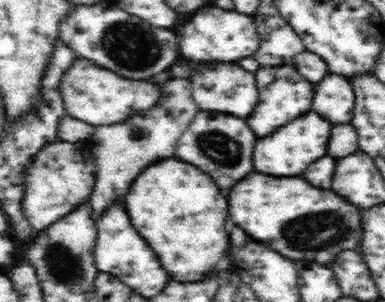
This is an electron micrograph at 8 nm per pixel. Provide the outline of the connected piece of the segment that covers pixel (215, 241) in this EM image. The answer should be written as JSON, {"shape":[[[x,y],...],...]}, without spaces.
{"shape":[[[169,157],[169,161],[161,161],[161,165],[153,165],[153,169],[145,169],[141,177],[132,183],[133,189],[129,189],[129,197],[125,197],[127,213],[135,225],[135,229],[141,233],[141,237],[151,245],[151,249],[159,255],[162,267],[167,269],[173,280],[182,283],[195,283],[211,275],[217,267],[217,263],[227,253],[227,201],[213,185],[213,180],[205,172],[199,171],[195,165],[185,165],[183,161],[177,161],[175,157]]]}

